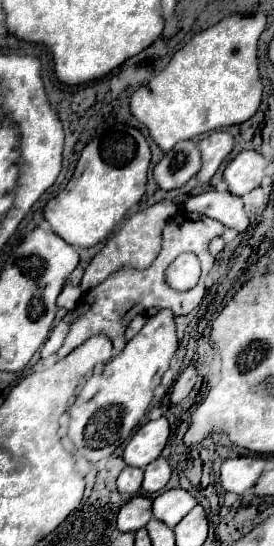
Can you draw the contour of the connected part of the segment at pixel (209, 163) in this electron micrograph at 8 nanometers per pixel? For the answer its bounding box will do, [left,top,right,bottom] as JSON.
[196,132,234,180]

